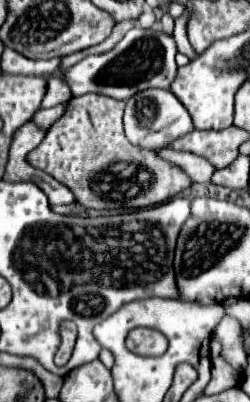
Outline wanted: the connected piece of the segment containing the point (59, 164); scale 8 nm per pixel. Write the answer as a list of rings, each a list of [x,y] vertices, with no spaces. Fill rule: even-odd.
[[[83,94],[71,98],[63,116],[47,130],[43,142],[27,154],[27,162],[67,186],[81,206],[95,210],[139,210],[163,204],[189,188],[191,178],[187,178],[179,166],[173,166],[167,160],[161,160],[155,152],[141,150],[128,141],[123,132],[123,110],[125,102],[103,94]],[[118,162],[133,164],[133,168],[125,168],[123,172],[115,174],[111,165]]]

